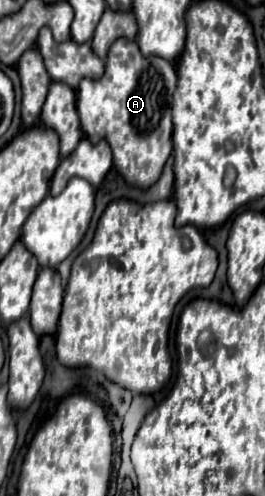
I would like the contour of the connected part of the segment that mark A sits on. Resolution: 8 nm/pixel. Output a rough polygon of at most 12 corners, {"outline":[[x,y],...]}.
{"outline":[[117,39],[77,89],[81,129],[127,183],[171,155],[177,75]]}

